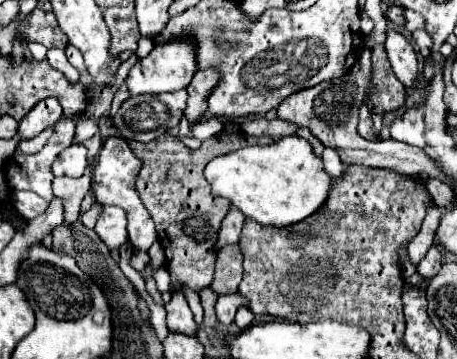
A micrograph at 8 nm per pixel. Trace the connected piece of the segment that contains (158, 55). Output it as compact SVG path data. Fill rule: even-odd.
M186 37L180 41L168 41L160 47L154 47L150 55L140 59L130 69L130 73L126 77L126 85L128 85L128 91L132 97L158 95L158 93L166 93L166 91L186 89L196 71L198 71L198 67L196 67L196 43L190 37Z

